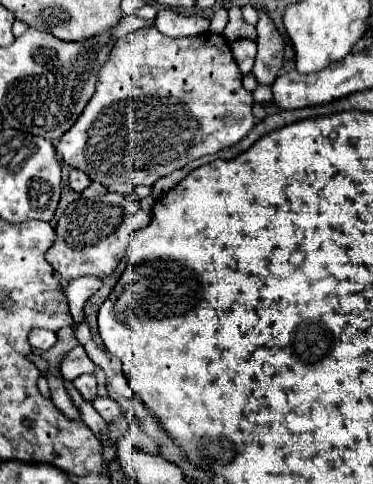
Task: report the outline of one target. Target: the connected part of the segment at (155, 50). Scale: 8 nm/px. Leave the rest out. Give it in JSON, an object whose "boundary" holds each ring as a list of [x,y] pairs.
{"boundary":[[[150,26],[120,40],[112,48],[108,62],[98,70],[94,96],[74,126],[62,134],[56,152],[66,164],[82,170],[108,192],[126,196],[140,184],[152,186],[188,162],[240,142],[256,124],[252,104],[254,96],[242,86],[242,72],[234,62],[230,42],[222,34],[206,32],[186,38],[168,38]]]}

